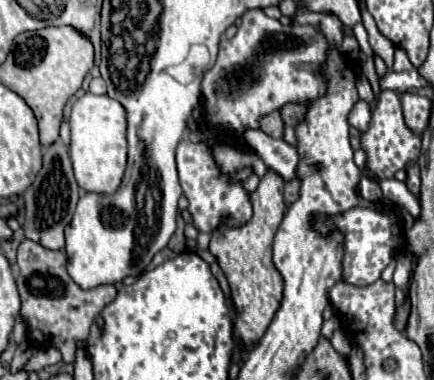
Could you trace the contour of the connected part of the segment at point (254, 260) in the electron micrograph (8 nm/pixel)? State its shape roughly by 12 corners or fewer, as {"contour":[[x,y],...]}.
{"contour":[[276,172],[252,220],[212,232],[232,290],[234,340],[258,344],[282,302],[272,240],[286,210]]}

